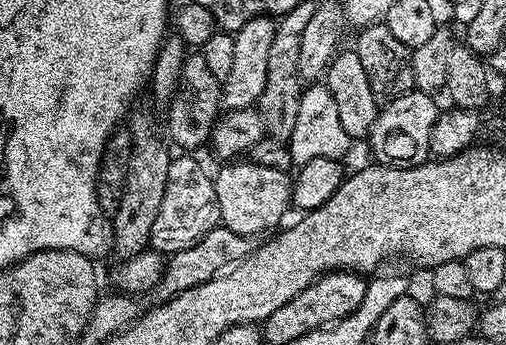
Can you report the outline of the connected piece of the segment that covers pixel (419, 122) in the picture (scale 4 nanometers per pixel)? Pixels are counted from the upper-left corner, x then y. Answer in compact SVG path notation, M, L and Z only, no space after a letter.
M415 89L404 93L404 97L396 97L396 101L385 104L379 110L368 136L368 144L370 143L371 149L374 150L373 162L382 163L385 167L415 167L431 158L432 125L436 125L436 117L440 110L440 104L434 99L437 98L433 94Z

